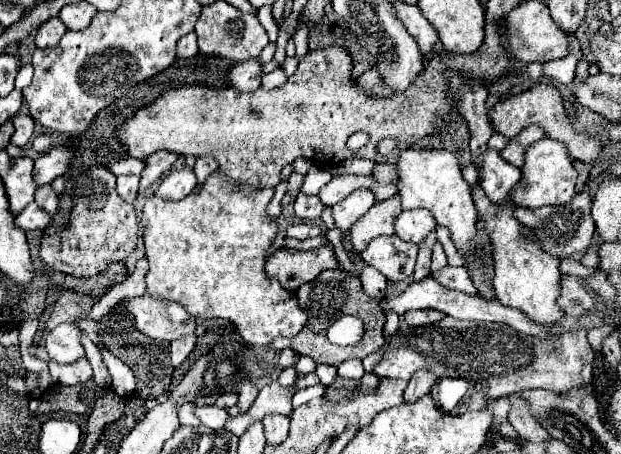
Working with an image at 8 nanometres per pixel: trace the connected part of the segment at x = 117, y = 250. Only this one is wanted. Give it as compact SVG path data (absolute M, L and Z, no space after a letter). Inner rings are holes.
M99 166L89 168L89 172L79 178L75 186L75 208L67 230L45 236L41 240L39 256L53 270L89 278L103 272L109 264L127 258L135 250L137 238L139 226L133 204L119 198L115 190L115 176L107 168Z

